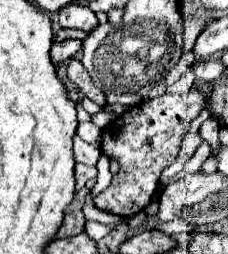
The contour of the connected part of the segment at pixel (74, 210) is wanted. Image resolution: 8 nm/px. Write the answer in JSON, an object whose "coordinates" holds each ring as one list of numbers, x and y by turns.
{"coordinates":[[88,187,80,189,76,195,74,195,74,201,64,209,64,221,62,221,62,227,58,231,58,237,72,237,72,235,78,235,84,231,84,215,82,215,82,203,86,199,86,193,88,193]]}

